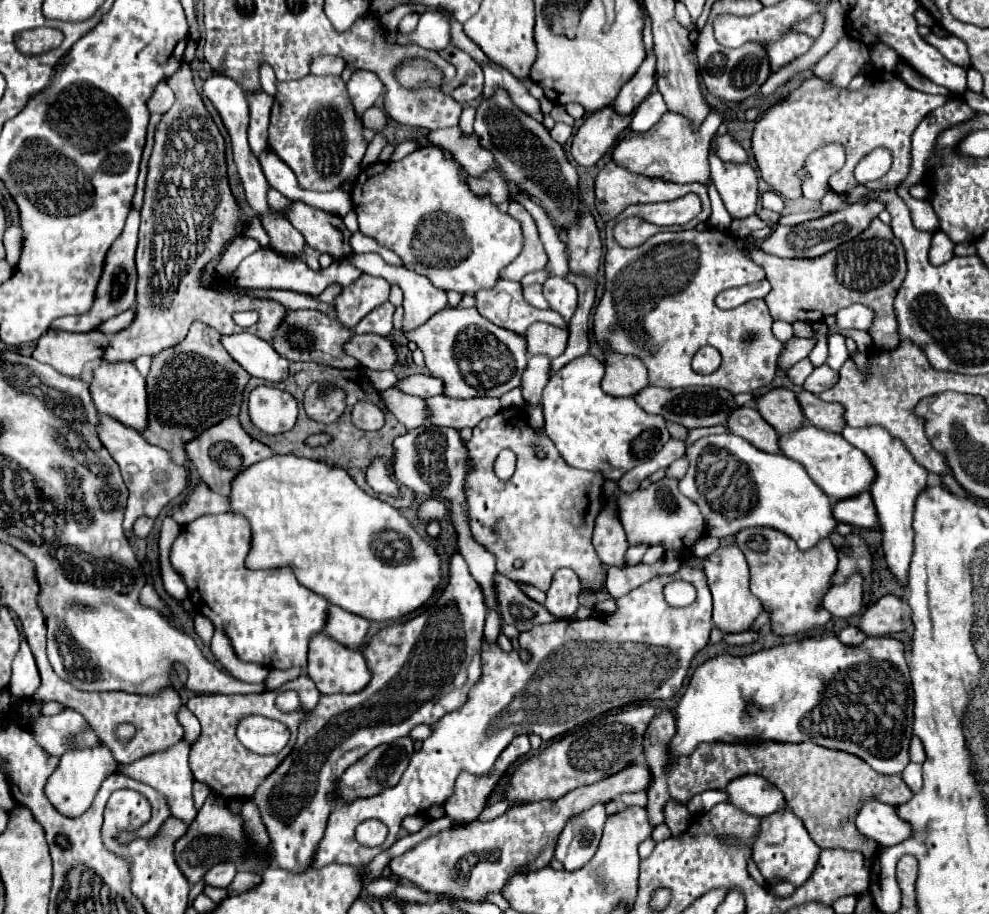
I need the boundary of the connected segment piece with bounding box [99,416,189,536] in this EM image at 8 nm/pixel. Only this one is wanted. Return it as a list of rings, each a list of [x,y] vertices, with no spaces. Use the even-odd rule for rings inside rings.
[[[99,416],[101,424],[99,424],[99,436],[103,440],[103,446],[109,450],[109,454],[113,456],[113,460],[119,464],[121,468],[121,476],[129,488],[129,502],[127,502],[127,510],[125,510],[125,532],[129,536],[131,528],[135,524],[137,518],[141,516],[149,516],[149,518],[157,518],[157,514],[173,500],[177,498],[185,486],[187,486],[187,468],[185,466],[177,466],[169,452],[157,446],[151,446],[139,432],[119,424],[117,420],[111,420],[109,416]]]

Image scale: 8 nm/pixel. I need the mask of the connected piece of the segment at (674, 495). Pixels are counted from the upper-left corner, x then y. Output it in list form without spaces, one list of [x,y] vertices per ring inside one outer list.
[[[663,478],[659,482],[653,482],[649,488],[637,488],[633,492],[621,492],[617,482],[606,480],[603,486],[603,492],[606,497],[615,496],[619,504],[619,520],[627,532],[629,544],[661,544],[665,550],[677,550],[677,542],[683,542],[681,556],[683,564],[695,566],[699,562],[693,556],[693,542],[697,542],[705,534],[705,522],[701,516],[699,506],[683,496],[679,492],[679,480],[677,478]]]

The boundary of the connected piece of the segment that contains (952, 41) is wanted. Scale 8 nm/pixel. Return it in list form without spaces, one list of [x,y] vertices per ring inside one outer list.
[[[939,25],[933,26],[932,32],[933,33],[930,33],[925,40],[937,48],[939,52],[943,52],[947,60],[951,60],[953,64],[963,66],[963,68],[969,68],[969,66],[971,66],[971,58],[969,58],[969,52],[967,52],[967,44],[965,44],[961,38],[953,35],[951,35],[951,38],[939,37],[949,35],[949,33]]]

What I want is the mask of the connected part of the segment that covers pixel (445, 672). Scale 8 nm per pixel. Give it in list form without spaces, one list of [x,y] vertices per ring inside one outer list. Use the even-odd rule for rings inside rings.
[[[459,554],[451,558],[449,586],[435,602],[435,610],[437,612],[423,612],[403,624],[391,624],[377,632],[369,640],[369,644],[361,648],[373,674],[365,692],[357,692],[351,696],[321,696],[317,708],[309,712],[305,722],[301,724],[299,738],[291,756],[287,756],[287,760],[283,760],[283,764],[279,764],[279,768],[259,786],[259,792],[253,796],[253,800],[257,802],[263,824],[269,830],[273,842],[273,860],[279,868],[293,874],[301,874],[311,868],[313,856],[325,832],[327,818],[333,810],[331,794],[335,782],[347,766],[355,764],[379,744],[391,744],[397,738],[407,736],[417,724],[433,724],[443,714],[459,708],[467,700],[467,694],[463,694],[461,688],[469,680],[469,664],[481,652],[487,608],[483,604],[483,594],[479,592],[479,586],[475,584],[465,560]]]

